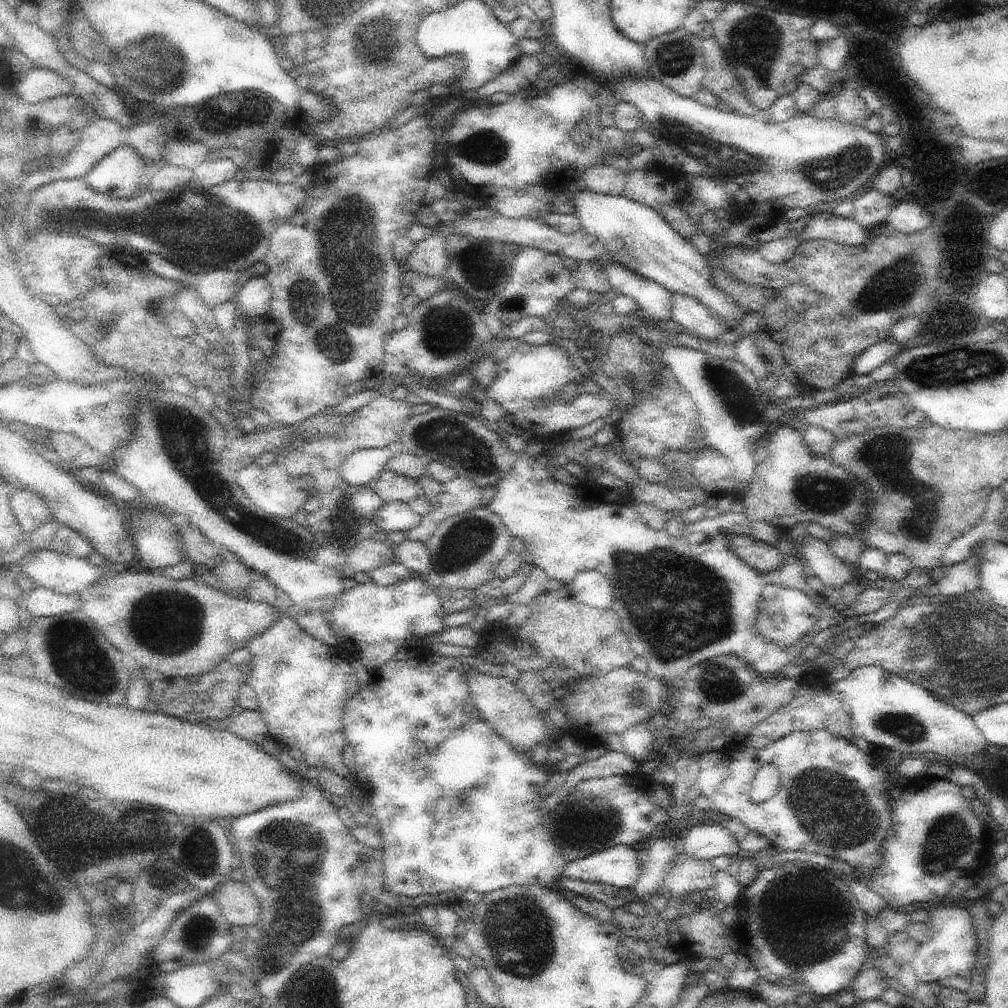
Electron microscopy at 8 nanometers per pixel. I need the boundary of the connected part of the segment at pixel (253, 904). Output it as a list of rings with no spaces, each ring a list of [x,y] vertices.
[[[230,878],[219,884],[211,895],[232,927],[254,926],[261,919],[261,904],[244,881],[238,882]]]

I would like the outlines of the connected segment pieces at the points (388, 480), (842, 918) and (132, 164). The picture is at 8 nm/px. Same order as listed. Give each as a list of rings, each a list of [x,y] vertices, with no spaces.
[[[388,467],[378,476],[372,487],[384,503],[410,503],[423,495],[423,487],[419,480],[392,472]]]
[[[778,864],[777,867],[765,869],[758,873],[748,888],[743,888],[736,906],[735,935],[740,945],[739,952],[751,960],[760,976],[776,984],[801,982],[817,998],[832,996],[850,988],[858,973],[869,964],[872,954],[865,931],[867,914],[850,892],[848,884],[828,870],[804,870],[794,864]]]
[[[121,144],[105,156],[83,179],[97,193],[113,197],[138,194],[147,169],[143,158],[129,144]]]

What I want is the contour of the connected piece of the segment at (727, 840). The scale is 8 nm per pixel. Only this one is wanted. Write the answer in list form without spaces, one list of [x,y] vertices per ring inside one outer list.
[[[716,824],[692,827],[688,835],[679,843],[679,851],[695,859],[713,861],[723,854],[742,854],[739,842],[726,827]]]

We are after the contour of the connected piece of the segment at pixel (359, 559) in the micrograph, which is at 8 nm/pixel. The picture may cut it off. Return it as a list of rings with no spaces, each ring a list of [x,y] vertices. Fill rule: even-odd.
[[[374,539],[364,540],[354,548],[350,554],[348,562],[352,564],[355,572],[374,572],[376,568],[388,566],[397,561],[394,547],[386,542],[376,541]]]

